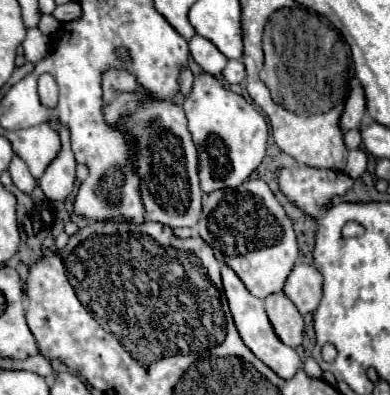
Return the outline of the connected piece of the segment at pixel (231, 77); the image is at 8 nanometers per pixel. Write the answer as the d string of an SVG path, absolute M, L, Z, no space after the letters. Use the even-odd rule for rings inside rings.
M229 61L223 69L223 77L229 83L241 83L245 79L245 65L241 61Z

